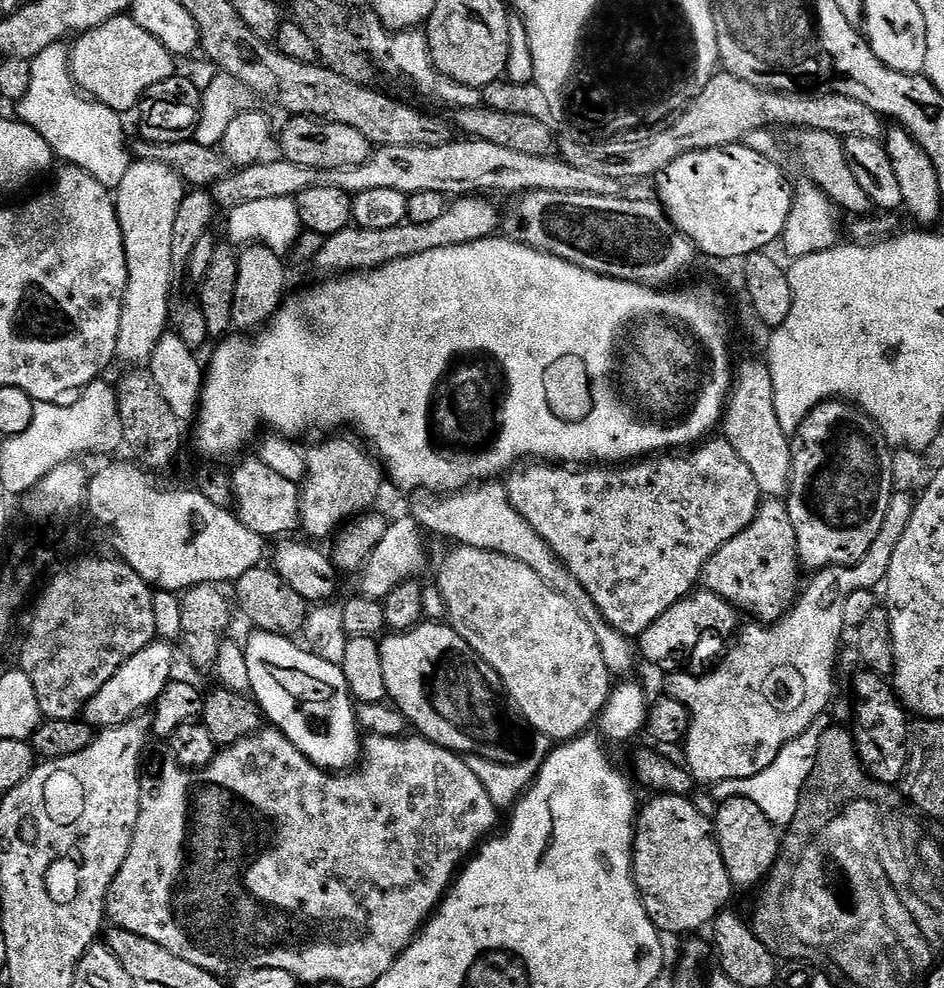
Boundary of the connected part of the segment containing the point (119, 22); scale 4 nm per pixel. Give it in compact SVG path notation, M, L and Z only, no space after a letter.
M128 14L115 16L102 26L81 32L75 40L76 45L70 48L70 67L76 87L121 114L131 113L150 86L158 86L158 82L166 82L166 78L178 72L177 57L168 52L154 34L146 34Z

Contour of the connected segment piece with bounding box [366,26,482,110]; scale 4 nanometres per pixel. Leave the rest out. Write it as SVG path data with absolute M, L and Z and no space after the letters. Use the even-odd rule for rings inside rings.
M383 26L376 29L366 37L366 48L372 61L381 73L388 76L397 76L408 84L413 84L422 95L436 104L445 104L448 110L469 108L482 101L479 89L466 86L462 82L454 82L452 78L444 77L432 65L427 46L425 33L420 30L389 30Z

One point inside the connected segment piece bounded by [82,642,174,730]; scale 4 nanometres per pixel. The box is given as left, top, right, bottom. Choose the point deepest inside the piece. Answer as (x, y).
(136, 685)

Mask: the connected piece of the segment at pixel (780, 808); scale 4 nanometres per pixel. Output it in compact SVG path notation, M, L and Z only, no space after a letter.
M816 726L807 728L798 738L782 746L778 758L774 758L774 762L770 762L770 766L766 766L762 774L754 774L754 778L745 780L724 780L715 785L716 800L721 802L732 796L745 796L766 814L772 825L787 826L798 810L799 795L814 766L820 731L821 729Z

